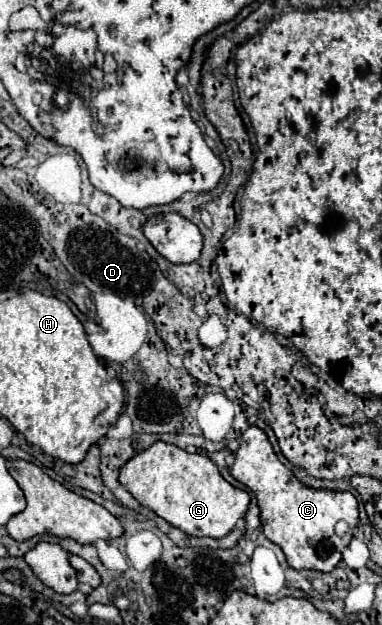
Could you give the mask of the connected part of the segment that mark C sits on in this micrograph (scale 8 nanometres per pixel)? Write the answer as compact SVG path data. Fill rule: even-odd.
M254 425L242 433L236 463L230 473L256 495L264 535L284 551L290 567L326 573L338 565L344 547L350 543L352 531L358 525L358 501L352 493L322 491L300 483L294 473L280 463L272 443L268 441L268 435ZM338 521L348 523L348 531L344 535L336 533Z

